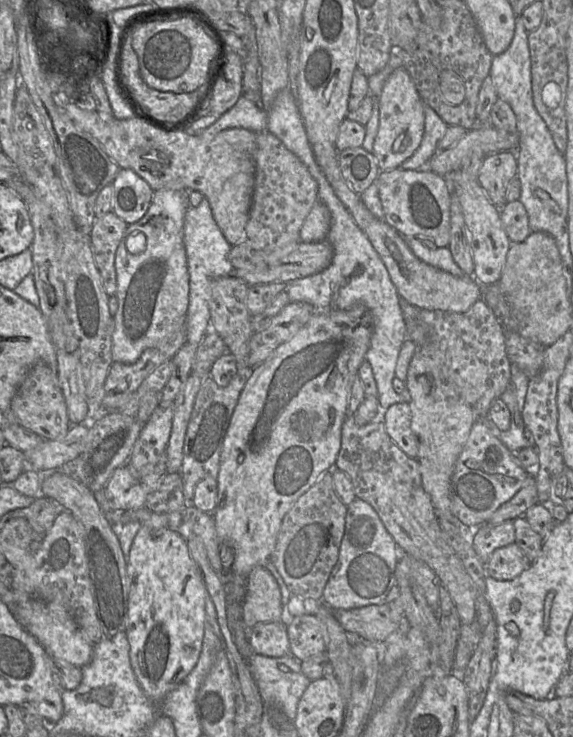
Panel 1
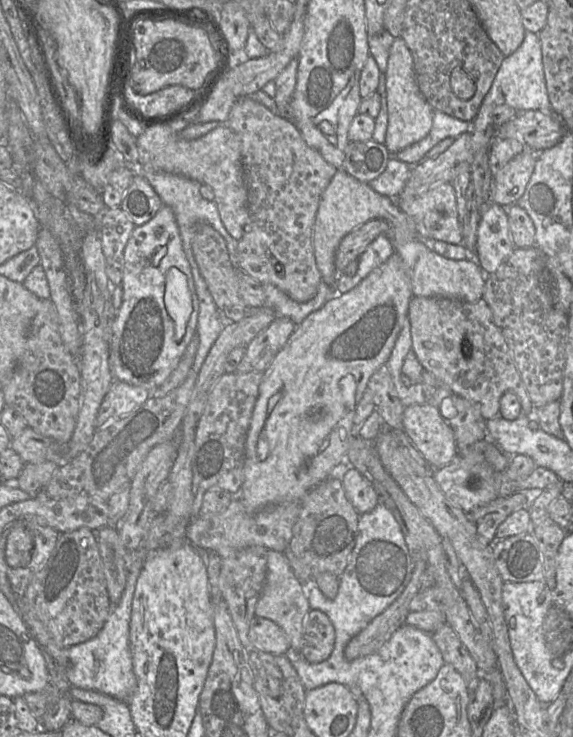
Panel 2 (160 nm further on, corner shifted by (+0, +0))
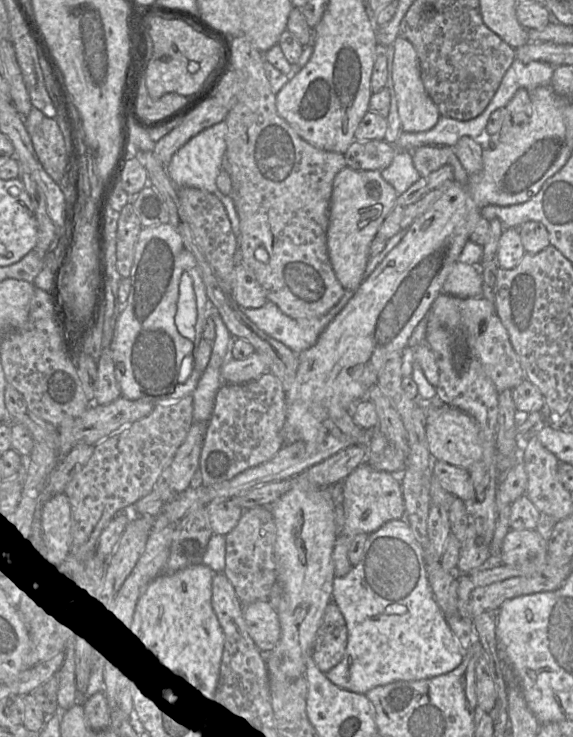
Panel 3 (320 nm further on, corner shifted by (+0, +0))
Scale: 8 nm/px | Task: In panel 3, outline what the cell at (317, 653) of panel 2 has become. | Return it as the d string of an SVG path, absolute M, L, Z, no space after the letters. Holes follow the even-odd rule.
M331 602L325 610L312 650L316 666L324 673L334 668L343 659L347 642L345 619L338 606Z

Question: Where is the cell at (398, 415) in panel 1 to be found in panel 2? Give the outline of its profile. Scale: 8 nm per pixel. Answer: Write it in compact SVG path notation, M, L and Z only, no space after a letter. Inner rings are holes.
M432 404L407 406L403 412L403 431L434 468L447 465L458 454L453 430Z

